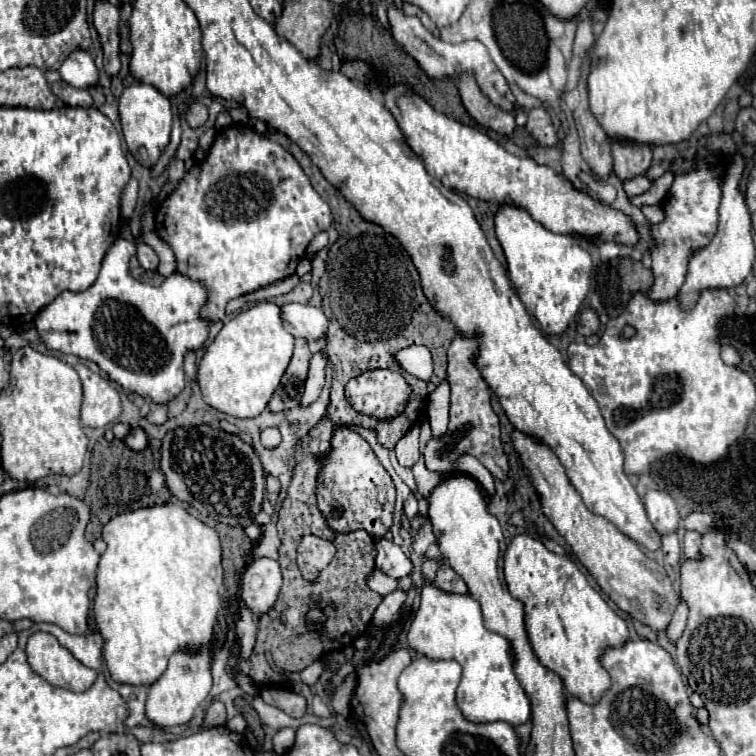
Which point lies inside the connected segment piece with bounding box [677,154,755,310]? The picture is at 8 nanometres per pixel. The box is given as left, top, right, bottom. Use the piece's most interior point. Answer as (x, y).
(725, 262)

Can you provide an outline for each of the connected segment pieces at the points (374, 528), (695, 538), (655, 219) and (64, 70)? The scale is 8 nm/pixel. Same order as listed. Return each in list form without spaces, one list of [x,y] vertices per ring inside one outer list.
[[[335,428],[331,450],[323,456],[323,466],[317,476],[317,504],[327,524],[335,532],[367,530],[375,540],[383,538],[393,524],[395,486],[391,476],[381,466],[369,442],[351,428]]]
[[[691,532],[691,534],[685,534],[685,540],[683,542],[684,546],[684,556],[689,559],[700,559],[702,556],[700,554],[702,535],[697,532]]]
[[[657,204],[657,206],[643,206],[643,212],[645,212],[645,216],[647,216],[647,220],[649,220],[651,224],[659,224],[659,222],[663,222],[663,218],[665,218],[661,204]]]
[[[73,50],[61,64],[59,74],[69,86],[91,88],[99,82],[99,70],[85,50]]]

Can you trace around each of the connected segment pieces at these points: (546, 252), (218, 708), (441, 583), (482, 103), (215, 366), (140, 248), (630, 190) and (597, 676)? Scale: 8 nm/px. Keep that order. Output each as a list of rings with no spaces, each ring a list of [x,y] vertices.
[[[511,204],[499,208],[495,216],[495,234],[507,258],[509,280],[513,282],[513,288],[517,290],[527,312],[537,320],[543,334],[563,334],[565,328],[575,322],[579,308],[589,292],[589,276],[593,268],[589,252],[577,246],[573,236],[547,230],[525,210]]]
[[[215,700],[215,702],[207,708],[205,724],[207,724],[207,726],[223,726],[223,702],[217,702],[217,700]]]
[[[447,562],[437,570],[433,586],[439,590],[447,590],[451,594],[467,594],[467,586],[465,586],[463,578]]]
[[[463,74],[459,80],[457,80],[457,88],[459,88],[459,94],[461,94],[461,100],[463,100],[463,106],[465,110],[469,112],[469,116],[489,128],[489,130],[495,130],[499,134],[513,134],[515,130],[515,116],[509,114],[509,112],[503,112],[501,108],[493,106],[489,102],[489,98],[485,98],[475,82],[475,78],[471,74]]]
[[[259,302],[229,320],[207,346],[197,370],[201,398],[215,410],[237,418],[259,416],[279,386],[291,354],[293,336],[281,324],[281,308],[273,302]]]
[[[137,244],[137,260],[139,260],[139,264],[141,264],[145,270],[157,270],[159,258],[157,258],[157,254],[153,252],[151,246],[147,246],[147,244]]]
[[[637,176],[637,178],[627,180],[627,182],[623,184],[623,188],[625,188],[625,192],[627,192],[629,196],[639,196],[639,194],[647,192],[649,186],[651,186],[651,180],[649,180],[647,176]]]
[[[527,534],[515,536],[505,552],[505,582],[509,586],[509,592],[525,604],[525,626],[539,662],[563,678],[565,690],[571,696],[587,704],[599,702],[611,686],[611,678],[601,666],[601,654],[607,648],[619,648],[629,640],[627,622],[601,598],[597,590],[593,590],[585,574],[567,556],[549,552],[541,540]]]

